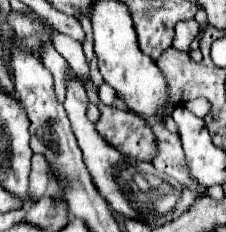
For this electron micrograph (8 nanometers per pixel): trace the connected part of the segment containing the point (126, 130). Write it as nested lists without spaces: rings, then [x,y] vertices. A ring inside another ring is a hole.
[[[99,102],[97,108],[101,112],[101,120],[95,128],[99,128],[99,134],[112,147],[123,152],[125,156],[151,160],[151,156],[155,154],[155,136],[151,136],[145,118],[137,116],[131,110],[105,106],[103,102]]]

